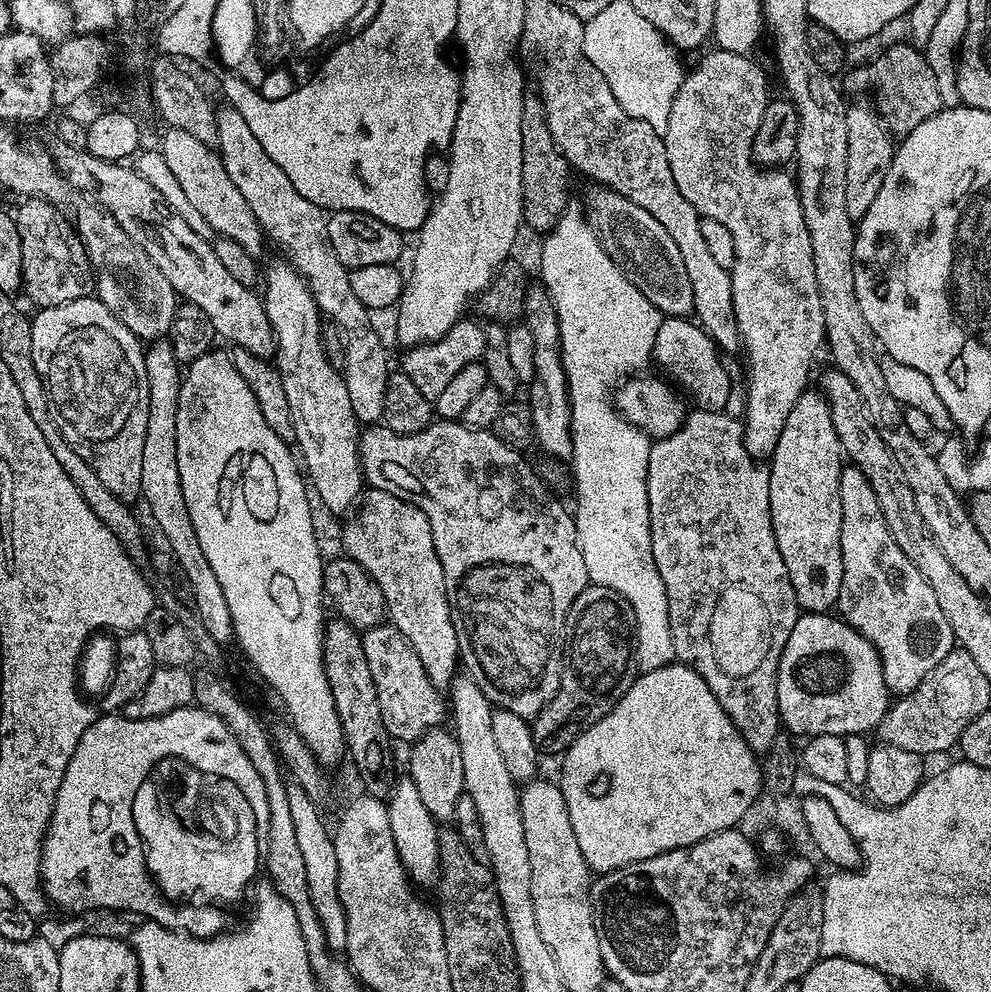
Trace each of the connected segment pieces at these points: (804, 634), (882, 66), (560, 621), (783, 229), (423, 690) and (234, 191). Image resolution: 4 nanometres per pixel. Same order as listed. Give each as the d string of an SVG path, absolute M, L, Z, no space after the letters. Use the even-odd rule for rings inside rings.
M804 612L796 619L778 662L776 689L781 725L803 738L871 733L890 707L879 652L862 633L828 612Z
M903 42L893 46L884 55L868 64L853 67L845 78L843 87L852 92L864 92L867 88L876 88L874 107L880 119L888 125L893 137L903 138L910 130L922 126L926 118L941 111L942 105L938 94L938 78L934 78L934 70L930 70L930 62L919 47Z
M437 419L426 430L422 430L418 434L394 434L394 430L385 428L383 426L368 426L360 433L360 469L364 472L364 479L369 485L378 490L382 490L386 494L394 494L398 498L402 498L406 502L410 502L418 510L422 510L426 514L426 518L430 522L430 534L434 538L434 550L438 554L438 562L442 562L442 574L446 578L446 594L448 595L448 601L450 602L450 610L452 611L452 621L454 622L454 630L456 631L456 637L458 638L458 646L460 647L460 654L462 657L462 664L465 668L467 675L471 676L475 680L479 688L483 688L486 698L496 708L505 708L510 710L514 714L523 716L525 718L534 718L538 713L542 711L546 705L550 702L550 698L554 698L554 694L558 690L561 677L566 672L566 633L569 631L568 627L568 611L570 606L574 602L574 598L578 598L578 594L582 594L582 590L588 587L590 581L586 574L586 562L582 558L582 550L580 549L580 543L578 542L578 534L576 533L576 517L571 511L568 512L564 509L564 504L559 500L557 493L553 489L549 488L540 478L539 471L535 467L531 468L530 465L524 461L525 453L519 448L511 448L506 446L506 442L502 442L497 436L495 436L489 429L472 429L468 428L463 422L457 422L455 420L441 420Z
M721 50L714 52L705 51L696 69L685 75L682 86L670 106L670 118L666 122L666 130L663 132L664 145L666 146L666 162L670 162L670 174L674 174L674 182L686 198L696 207L701 216L709 216L717 222L722 222L726 230L730 230L730 238L734 238L734 266L730 269L732 274L732 297L734 298L734 318L738 322L738 334L742 345L743 355L748 355L748 397L745 398L744 416L744 445L751 456L757 458L771 457L774 446L778 446L778 434L782 434L782 426L786 426L786 418L790 410L794 410L794 402L809 387L808 375L812 372L812 363L816 360L816 351L822 348L824 339L824 319L822 318L822 298L818 294L818 278L814 278L814 250L810 246L810 230L806 230L806 222L802 218L802 202L796 189L796 181L791 171L769 170L760 167L752 159L752 143L754 134L758 130L758 122L762 118L762 110L766 110L770 99L768 93L768 80L764 72L751 59L751 55L742 53L728 53Z
M391 622L363 629L360 641L374 678L374 690L378 690L378 710L382 710L382 726L386 726L393 741L415 742L431 728L441 727L446 720L446 700L441 689L426 674L422 658L414 646Z
M168 128L160 137L159 149L162 158L166 158L166 166L170 166L174 179L178 181L178 186L182 186L182 191L186 193L186 198L190 198L190 203L202 214L203 220L211 226L216 236L234 238L246 254L260 258L263 257L266 237L264 231L260 229L258 218L254 218L254 210L250 210L246 198L242 198L238 186L230 182L230 174L220 161L220 153L211 144L198 142L194 134L186 134L186 130Z

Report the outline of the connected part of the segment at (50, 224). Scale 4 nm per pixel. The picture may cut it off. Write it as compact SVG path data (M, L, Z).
M28 198L20 209L15 209L14 219L22 254L22 292L40 308L74 302L89 295L90 269L84 243L76 234L73 221L60 213L61 209L49 200Z

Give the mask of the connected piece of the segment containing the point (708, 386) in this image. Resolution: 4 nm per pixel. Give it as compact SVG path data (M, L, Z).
M664 316L658 326L658 335L654 338L652 355L655 363L660 363L659 371L681 389L684 387L688 391L687 399L692 399L697 409L722 412L729 407L727 404L732 396L732 380L728 377L728 368L720 361L720 349L699 323L682 316Z

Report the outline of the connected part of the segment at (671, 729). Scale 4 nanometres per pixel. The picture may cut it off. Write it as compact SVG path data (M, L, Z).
M673 662L637 675L620 701L598 722L594 722L563 753L564 765L560 768L558 783L566 798L566 810L570 814L570 826L574 826L574 838L578 838L578 846L582 849L582 858L586 858L589 869L593 873L603 874L610 870L618 870L622 866L630 866L639 860L654 858L658 854L666 854L675 848L685 848L699 840L705 840L719 832L726 832L737 827L736 824L752 808L752 803L762 796L760 783L761 761L757 753L742 738L742 734L730 722L726 710L718 706L718 698L706 686L702 677L686 664Z

